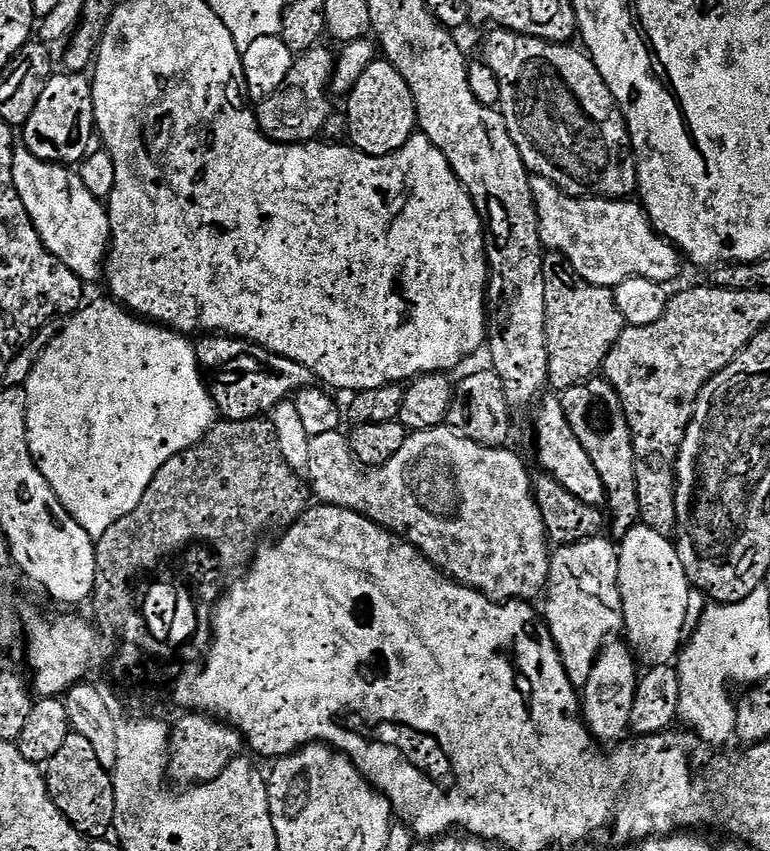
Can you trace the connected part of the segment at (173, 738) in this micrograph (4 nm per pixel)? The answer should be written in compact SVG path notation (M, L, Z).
M187 713L170 732L169 737L169 779L177 782L177 787L189 788L216 781L225 771L230 769L234 760L241 753L243 739L236 730L220 723L213 717L203 713Z

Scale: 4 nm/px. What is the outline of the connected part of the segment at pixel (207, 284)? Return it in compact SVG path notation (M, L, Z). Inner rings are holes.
M217 23L215 27L215 39L206 54L206 63L202 65L202 78L206 82L202 99L208 116L204 119L202 158L191 161L192 177L157 178L154 182L145 182L134 175L137 168L123 168L120 184L114 185L113 192L106 196L111 230L106 281L112 291L111 299L129 312L174 332L225 332L237 341L247 341L249 345L256 345L274 356L283 356L311 375L313 372L321 380L321 385L329 389L341 388L347 394L396 386L399 380L411 382L425 374L451 373L451 368L458 367L471 352L478 351L484 340L484 287L488 284L488 264L484 261L486 236L482 231L481 213L476 211L471 196L460 185L442 150L435 148L426 137L417 140L414 135L397 152L388 156L368 156L347 143L274 143L261 134L260 127L256 125L255 111L250 104L248 108L244 101L246 85L239 47L224 24ZM368 207L372 207L376 216L363 220L360 215ZM387 208L396 208L396 252L388 252L388 244L383 240L384 220L380 215Z

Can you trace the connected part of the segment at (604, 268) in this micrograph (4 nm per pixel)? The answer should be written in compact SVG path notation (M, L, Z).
M532 176L530 183L532 185L532 196L536 199L536 217L540 223L540 243L545 249L553 248L556 252L561 252L563 259L566 261L569 268L577 274L588 274L584 272L608 272L607 283L615 286L626 282L627 280L650 280L657 286L665 286L680 272L680 260L682 256L679 251L673 245L669 244L655 228L652 227L652 223L649 222L647 216L644 215L644 209L639 203L633 202L628 198L621 198L619 200L602 200L599 198L581 198L579 196L568 196L561 188L556 188L550 182L546 182L546 178L541 176Z

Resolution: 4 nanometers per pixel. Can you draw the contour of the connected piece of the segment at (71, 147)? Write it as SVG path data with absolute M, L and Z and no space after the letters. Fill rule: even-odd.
M58 72L52 75L21 133L23 147L41 161L66 166L81 163L89 153L88 146L95 133L91 81L83 73Z

